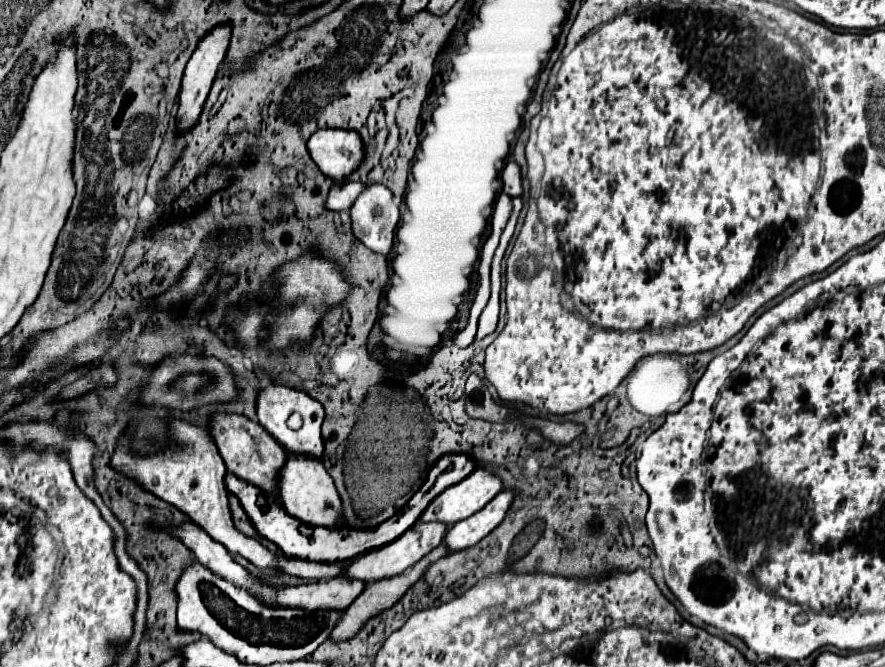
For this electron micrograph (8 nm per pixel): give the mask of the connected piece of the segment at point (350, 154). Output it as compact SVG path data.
M320 129L312 135L312 139L308 141L308 151L314 159L314 163L320 167L320 171L330 177L336 185L342 185L348 181L348 177L362 165L366 149L364 149L364 141L360 137L358 131L352 129Z

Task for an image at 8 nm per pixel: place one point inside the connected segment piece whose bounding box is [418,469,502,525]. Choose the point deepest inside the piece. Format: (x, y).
(461, 500)

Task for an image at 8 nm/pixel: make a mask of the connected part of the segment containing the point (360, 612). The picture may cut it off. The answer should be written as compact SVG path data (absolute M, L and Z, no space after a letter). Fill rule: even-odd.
M438 545L430 555L426 555L422 561L418 561L406 573L396 575L394 579L382 579L382 581L372 583L368 587L368 591L364 589L358 595L358 599L352 601L352 605L342 611L342 617L332 631L332 639L334 641L350 639L352 631L356 631L356 627L360 627L360 623L364 623L364 619L370 619L372 615L376 615L376 611L380 611L380 607L390 607L390 603L394 603L404 593L404 589L408 589L410 583L414 583L424 573L424 567L428 567L428 563L434 563L436 559L440 559L444 555L448 555L448 551L444 551L444 545L442 545L442 549Z

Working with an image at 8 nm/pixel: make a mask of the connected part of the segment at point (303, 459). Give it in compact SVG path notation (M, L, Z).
M288 455L282 479L280 479L280 495L282 495L282 507L288 511L288 515L300 519L302 523L314 525L314 527L332 527L340 525L346 527L344 507L340 501L340 495L334 487L332 477L324 469L322 461L312 459L310 455Z

